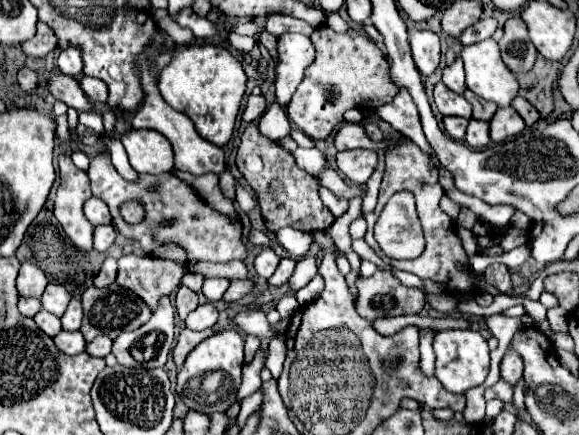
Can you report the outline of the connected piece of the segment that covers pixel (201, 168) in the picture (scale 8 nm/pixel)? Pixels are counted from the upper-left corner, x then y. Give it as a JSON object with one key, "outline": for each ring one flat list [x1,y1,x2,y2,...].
{"outline":[[156,34,154,38,154,44,144,52,144,58,138,60,138,72,140,72,140,78,142,78,142,90,144,90,144,104,136,110,134,114,134,120,132,120,132,126,136,130,142,130,142,128,150,128,150,130,156,130,160,134,164,134,168,138,168,142,172,144,174,148,174,154,176,154,176,170,182,170,182,172,190,172,194,176,202,176,202,174,208,174,208,172,214,172,214,174,222,174,224,170,228,170,226,166,226,158,224,158,224,150,220,146,214,146,210,142,206,142,204,138,198,136,198,132,194,130,194,124,192,120,182,114,182,112,176,112,174,108,170,108,164,98,160,96,158,88,156,88,156,80,150,76,150,56,154,54,154,50,160,46,160,34]]}

